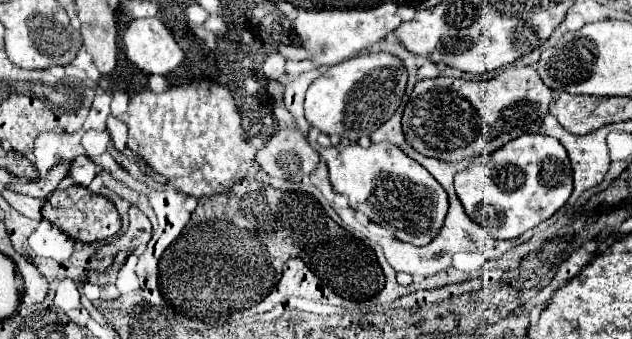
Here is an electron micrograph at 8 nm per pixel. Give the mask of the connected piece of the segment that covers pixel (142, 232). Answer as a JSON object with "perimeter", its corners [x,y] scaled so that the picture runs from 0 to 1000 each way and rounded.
{"perimeter":[[[207,608],[204,614],[204,684],[188,696],[176,720],[163,726],[157,737],[157,755],[185,755],[195,737],[210,743],[217,726],[233,720],[236,702],[239,702],[239,655],[236,655],[236,643],[217,608]]]}

